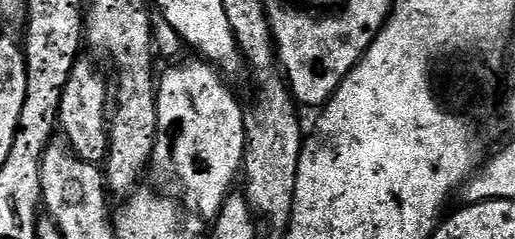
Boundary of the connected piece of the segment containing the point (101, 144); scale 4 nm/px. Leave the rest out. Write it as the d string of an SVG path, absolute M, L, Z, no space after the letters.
M77 61L74 72L70 72L70 80L66 80L66 88L62 92L58 126L62 134L64 130L65 136L68 137L66 142L72 153L84 162L100 164L108 156L110 122L106 115L110 110L110 86L108 90L103 76L96 71L94 63L84 61Z

